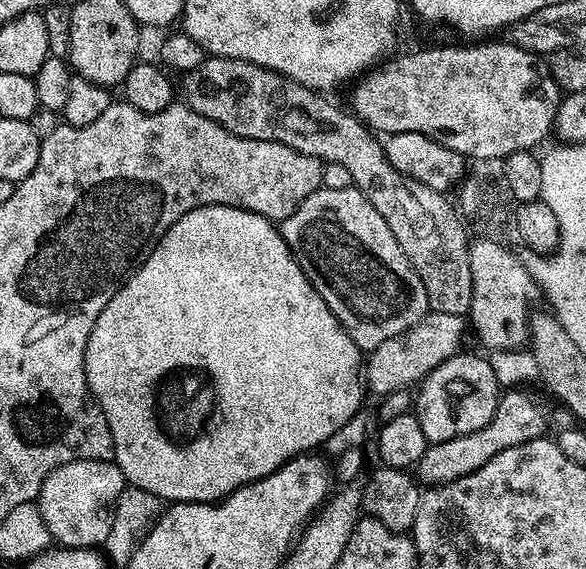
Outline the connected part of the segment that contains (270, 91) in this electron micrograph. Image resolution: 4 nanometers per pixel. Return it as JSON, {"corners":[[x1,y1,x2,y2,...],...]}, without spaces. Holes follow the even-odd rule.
{"corners":[[208,55,207,60,205,62,201,62,201,66,197,66,197,70,193,70,192,72,182,73,181,80,183,80,183,88,182,88,182,84,181,84,181,96,182,96,182,99,185,101,187,107,192,108,192,110,194,110,194,112,196,112,197,114,201,114,205,118,209,118,213,122,217,122,225,130,229,130,230,132,232,132,233,134,237,134,241,138,253,138,254,140,268,140,269,142,281,142,285,146,289,146,290,148,292,148,293,150,297,150,301,154,309,154,313,158,317,158,318,160,324,161,328,164,340,164,341,166,345,166,345,170,349,170,349,178,351,179,352,185,354,185,354,187,358,188,360,192,367,193,369,202,373,205,373,207,375,207,375,209,377,210,377,214,381,214,381,218,385,218,385,222,389,222,389,230,393,230,393,238,397,238,397,242,401,246,401,250,405,250,405,258,409,258,409,262,413,266,413,270,417,274,417,278,421,278,421,286,425,286,425,294,427,295,428,309,430,309,430,311,433,311,433,312,440,312,441,314,457,314,458,316,462,316,462,317,466,317,468,315,468,313,470,313,470,310,471,310,471,275,467,273,467,264,461,264,461,260,457,260,457,256,449,256,449,252,447,252,447,254,439,254,439,256,433,256,433,222,435,222,435,224,437,224,437,222,445,222,445,224,447,224,447,218,441,218,441,216,445,216,445,212,447,212,447,203,449,202,448,197,446,195,444,195,444,193,442,193,442,192,433,190,429,186,425,186,421,182,417,182,413,178,409,178,408,176,406,176,405,174,401,174,397,170,393,170,393,166,391,165,389,160,387,158,385,158,385,150,383,149,383,145,381,143,380,137,378,135,376,135,376,133,374,131,372,131,372,129,368,128,367,125,364,124,363,121,360,120,358,116,352,114,350,111,347,111,347,110,344,110,344,112,342,112,342,110,339,109,337,105,330,104,330,102,327,101,328,97,326,95,317,93,317,92,313,91,311,88,306,88,305,86,301,86,299,83,297,83,297,81,291,80,287,76,282,76,281,74,277,74,273,70,265,70,261,66,253,66,249,62,241,62,240,60,234,60,233,58,225,58,224,56],[423,210,437,210,437,212,439,212,439,218,441,218,441,220,435,220,435,218,417,218,417,216,421,216,421,212,423,212]]}

